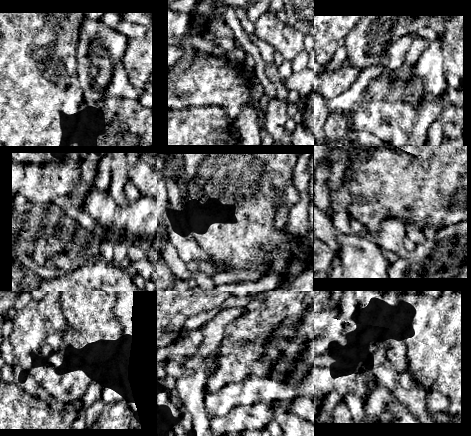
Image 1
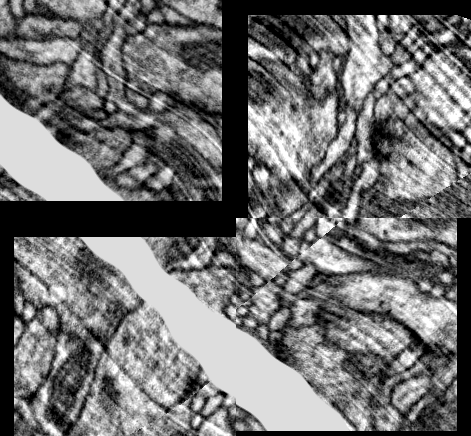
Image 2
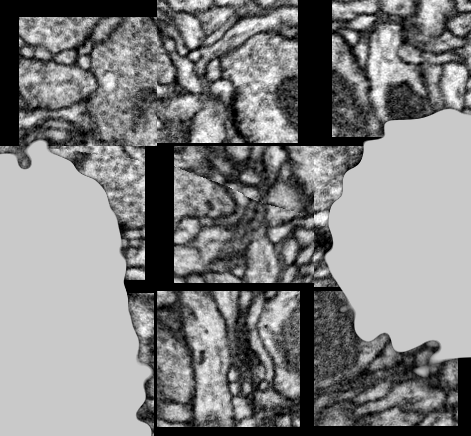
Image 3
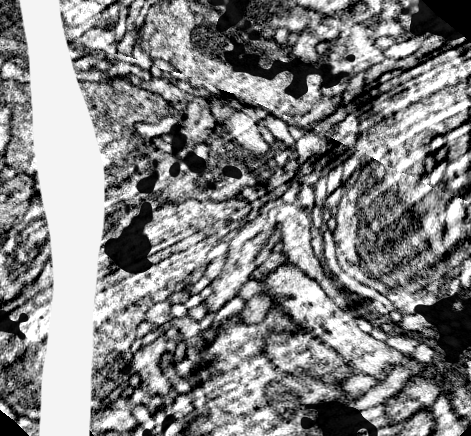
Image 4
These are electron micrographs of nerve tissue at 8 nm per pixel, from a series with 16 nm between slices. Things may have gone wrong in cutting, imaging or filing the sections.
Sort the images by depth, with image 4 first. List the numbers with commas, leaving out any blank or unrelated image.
4, 3, 2, 1

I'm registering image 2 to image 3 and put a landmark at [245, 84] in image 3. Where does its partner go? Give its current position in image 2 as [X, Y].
[166, 82]

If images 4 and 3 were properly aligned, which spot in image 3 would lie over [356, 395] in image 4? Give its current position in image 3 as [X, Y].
[170, 418]

